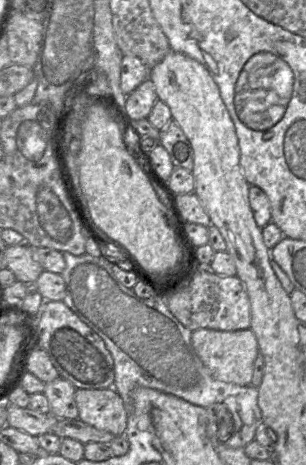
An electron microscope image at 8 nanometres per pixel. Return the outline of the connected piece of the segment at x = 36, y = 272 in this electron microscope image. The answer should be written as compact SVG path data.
M27 244L7 246L5 250L6 268L11 270L17 281L24 284L35 283L44 270L33 257L33 249Z

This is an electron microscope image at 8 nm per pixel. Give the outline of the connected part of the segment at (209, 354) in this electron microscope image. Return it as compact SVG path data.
M251 328L236 331L197 329L192 332L192 345L215 379L240 386L251 384L254 362L260 352L258 340Z

